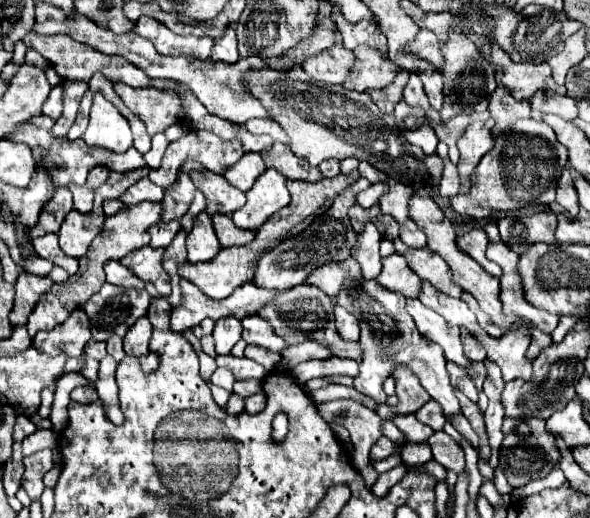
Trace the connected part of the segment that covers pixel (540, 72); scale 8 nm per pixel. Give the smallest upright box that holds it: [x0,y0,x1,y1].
[489,45,551,99]

